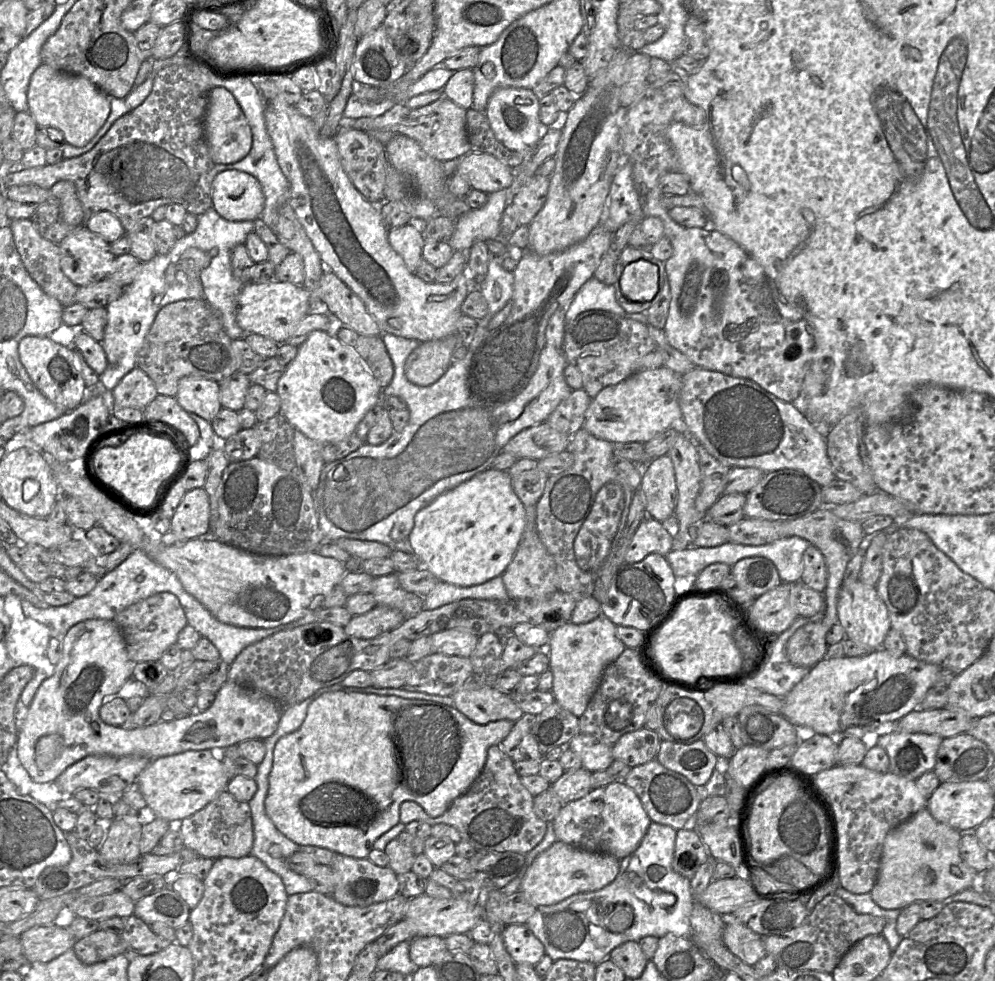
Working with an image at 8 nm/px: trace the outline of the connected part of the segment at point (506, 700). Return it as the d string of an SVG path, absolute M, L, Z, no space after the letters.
M467 682L452 697L454 707L476 724L485 725L498 720L516 722L524 715L522 709L511 698L510 693L503 693L485 685L468 685Z

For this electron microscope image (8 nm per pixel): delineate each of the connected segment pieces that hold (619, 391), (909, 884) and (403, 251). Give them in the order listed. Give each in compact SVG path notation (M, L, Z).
M662 366L638 370L629 378L603 388L591 401L582 425L593 436L611 443L645 443L682 419L679 405L681 375Z
M926 808L890 830L884 839L876 882L870 891L873 901L883 909L902 910L912 903L927 900L945 903L954 894L976 886L979 874L960 855L961 835L958 830L935 820Z
M406 224L389 229L387 237L390 246L402 257L407 269L414 272L425 244L421 232Z

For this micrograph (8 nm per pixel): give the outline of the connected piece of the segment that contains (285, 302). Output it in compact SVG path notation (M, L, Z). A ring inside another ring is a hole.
M275 279L263 284L248 282L238 295L236 322L247 334L259 334L282 344L294 334L295 328L310 310L309 295L301 285Z

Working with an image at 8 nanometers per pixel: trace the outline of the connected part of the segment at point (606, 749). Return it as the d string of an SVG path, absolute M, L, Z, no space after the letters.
M579 733L566 747L579 756L582 767L589 772L606 770L614 761L612 745L590 734Z

